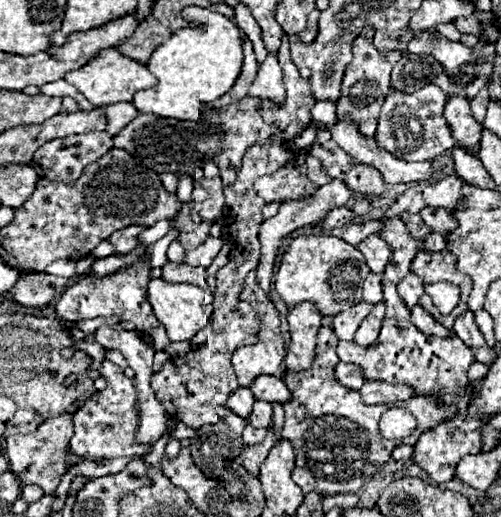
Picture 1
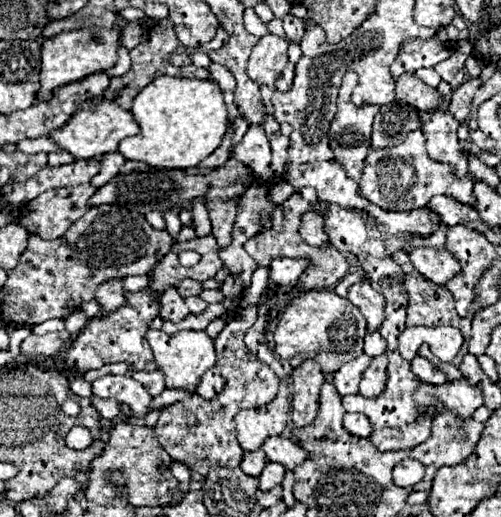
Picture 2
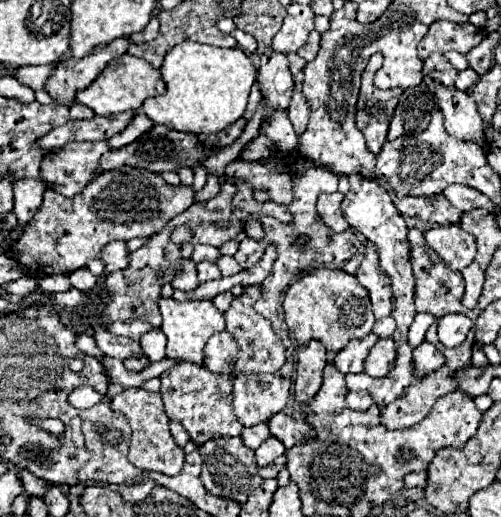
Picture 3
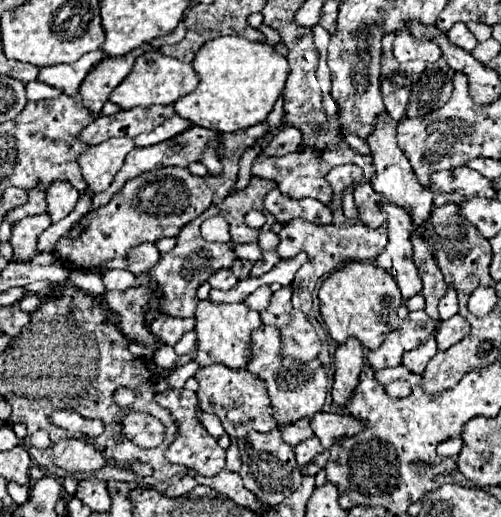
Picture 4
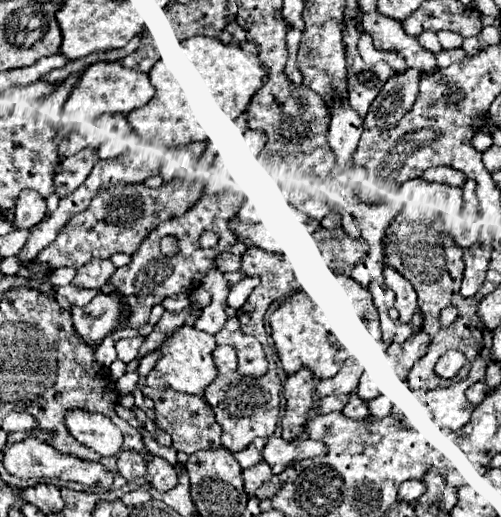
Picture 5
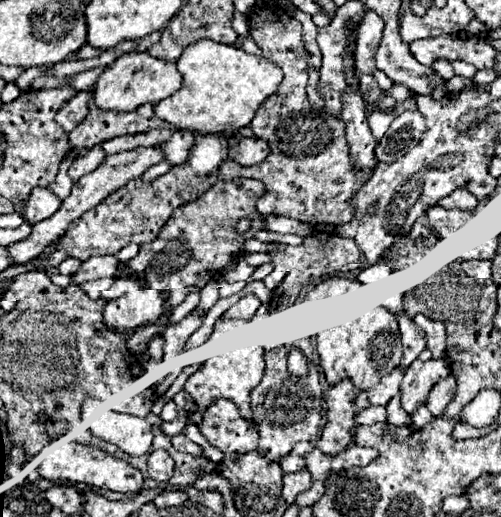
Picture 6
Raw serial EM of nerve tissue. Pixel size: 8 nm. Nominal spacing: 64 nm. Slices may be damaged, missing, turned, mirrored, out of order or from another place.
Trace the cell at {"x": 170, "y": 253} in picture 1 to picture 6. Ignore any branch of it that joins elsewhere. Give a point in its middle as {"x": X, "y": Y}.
{"x": 209, "y": 297}

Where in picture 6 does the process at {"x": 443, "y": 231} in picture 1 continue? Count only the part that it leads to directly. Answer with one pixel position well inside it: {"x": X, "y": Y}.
{"x": 479, "y": 270}

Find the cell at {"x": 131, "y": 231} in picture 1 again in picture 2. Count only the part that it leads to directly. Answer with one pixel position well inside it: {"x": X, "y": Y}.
{"x": 111, "y": 295}

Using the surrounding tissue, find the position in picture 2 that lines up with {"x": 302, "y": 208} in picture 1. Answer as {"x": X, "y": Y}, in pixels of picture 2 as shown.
{"x": 295, "y": 264}

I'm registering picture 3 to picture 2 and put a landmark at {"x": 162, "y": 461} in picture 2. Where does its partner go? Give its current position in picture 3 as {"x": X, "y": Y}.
{"x": 160, "y": 423}

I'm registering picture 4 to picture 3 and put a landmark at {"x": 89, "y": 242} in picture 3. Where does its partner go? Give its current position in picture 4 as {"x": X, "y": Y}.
{"x": 122, "y": 240}

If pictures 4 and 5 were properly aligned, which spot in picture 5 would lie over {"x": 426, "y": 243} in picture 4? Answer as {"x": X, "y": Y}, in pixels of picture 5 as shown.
{"x": 398, "y": 253}

